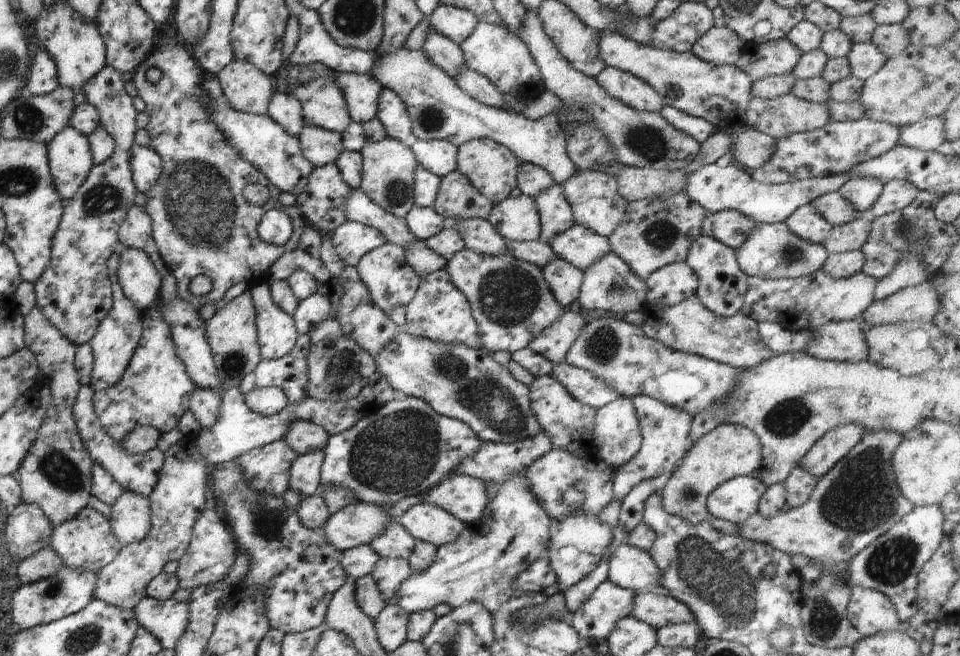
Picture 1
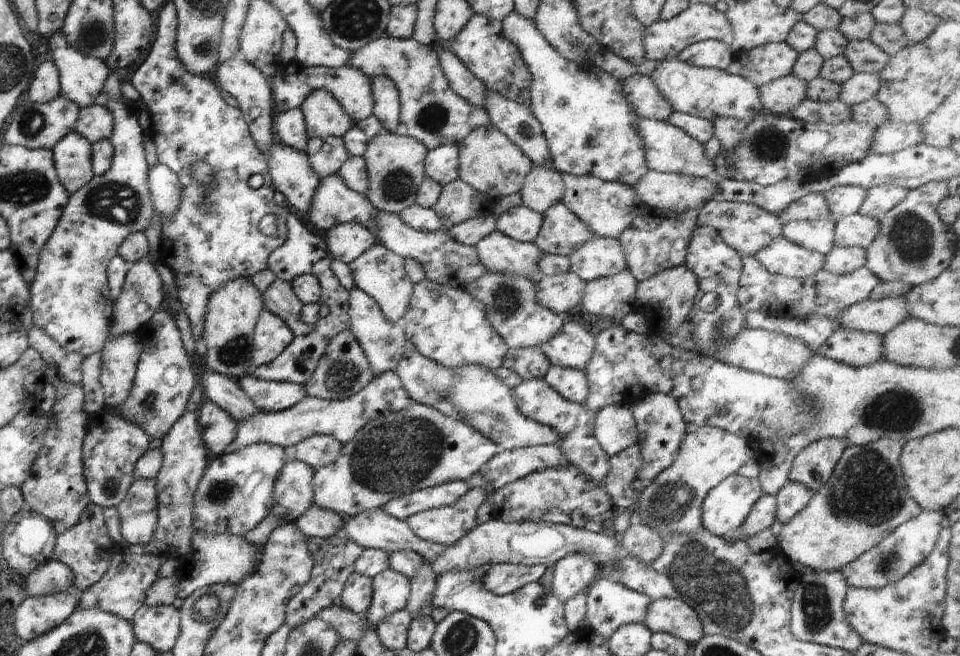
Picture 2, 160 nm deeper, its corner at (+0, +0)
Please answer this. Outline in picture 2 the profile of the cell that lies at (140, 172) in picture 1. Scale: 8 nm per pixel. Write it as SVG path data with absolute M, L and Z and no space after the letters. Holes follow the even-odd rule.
M164 164L149 168L149 190L155 212L160 218L168 218L179 210L181 185L179 179Z

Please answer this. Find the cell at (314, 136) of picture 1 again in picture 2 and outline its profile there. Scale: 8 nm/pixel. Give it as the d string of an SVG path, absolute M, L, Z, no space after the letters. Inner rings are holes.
M310 137L304 154L319 179L336 175L349 158L344 142L337 137Z

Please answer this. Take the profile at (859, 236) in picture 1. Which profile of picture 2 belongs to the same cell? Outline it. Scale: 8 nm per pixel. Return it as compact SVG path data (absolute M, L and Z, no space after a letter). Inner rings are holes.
M857 213L835 222L836 247L868 249L878 234L879 222L867 215Z

